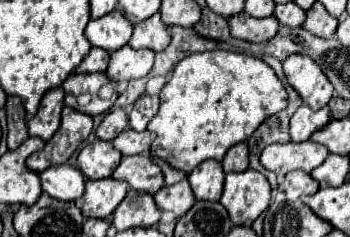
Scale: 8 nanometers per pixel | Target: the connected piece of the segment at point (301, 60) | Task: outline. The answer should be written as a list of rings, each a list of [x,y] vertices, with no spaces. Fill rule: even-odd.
[[[293,54],[283,62],[283,72],[287,76],[287,82],[299,92],[309,108],[319,110],[327,106],[333,94],[333,86],[323,70],[313,62],[313,58]]]

